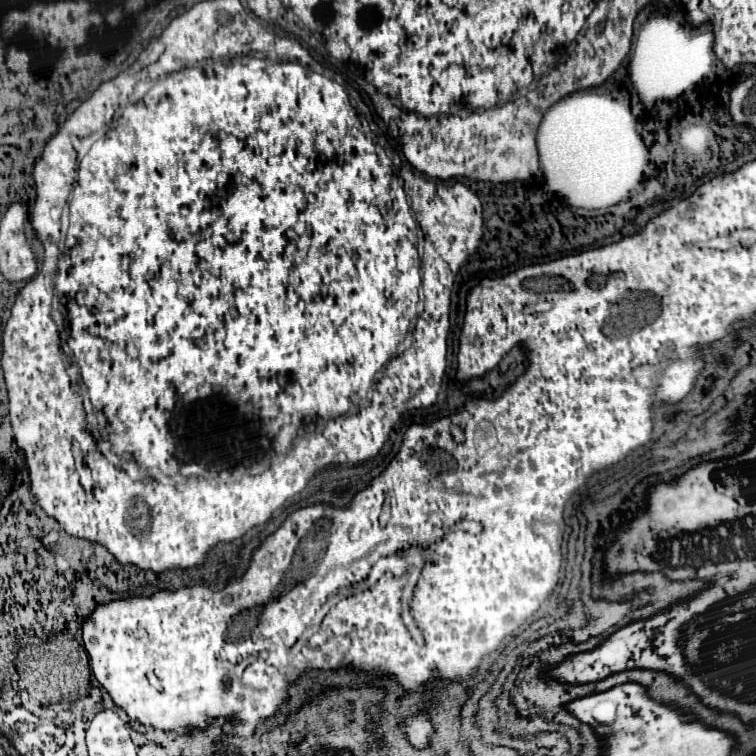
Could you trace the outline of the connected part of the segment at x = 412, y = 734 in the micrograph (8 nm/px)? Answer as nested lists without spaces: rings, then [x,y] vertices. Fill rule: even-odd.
[[[424,714],[412,716],[410,724],[406,726],[406,734],[408,734],[412,746],[418,746],[418,748],[422,748],[426,744],[430,732],[432,732],[432,724],[430,724],[430,718]]]

